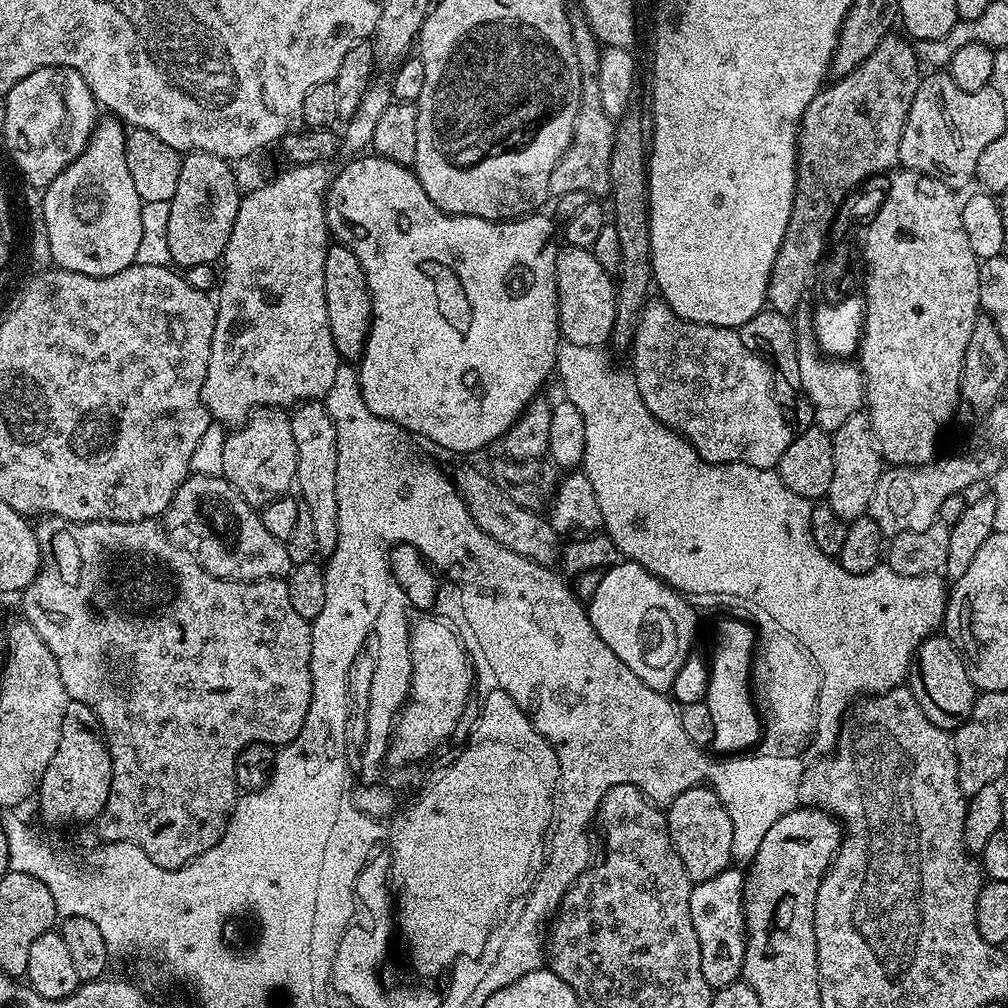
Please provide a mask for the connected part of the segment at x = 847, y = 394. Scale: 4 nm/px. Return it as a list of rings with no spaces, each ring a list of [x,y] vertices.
[[[800,310],[795,313],[796,353],[798,354],[798,374],[802,382],[802,390],[810,398],[815,427],[826,433],[834,433],[846,418],[857,415],[865,407],[864,373],[855,363],[847,359],[832,359],[824,355],[816,344],[815,334],[812,332],[811,311]]]

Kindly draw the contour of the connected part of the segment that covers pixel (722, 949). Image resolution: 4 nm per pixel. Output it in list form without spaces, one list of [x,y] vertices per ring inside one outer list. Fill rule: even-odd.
[[[729,866],[722,874],[693,883],[690,894],[690,922],[698,934],[702,954],[702,978],[713,990],[737,983],[744,970],[744,881],[743,871]]]

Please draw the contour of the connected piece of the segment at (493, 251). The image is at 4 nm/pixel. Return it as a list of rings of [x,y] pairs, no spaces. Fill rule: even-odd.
[[[375,154],[364,155],[352,158],[341,172],[337,171],[333,175],[332,185],[329,186],[328,195],[324,198],[326,222],[331,239],[346,246],[346,250],[350,250],[354,258],[358,258],[360,269],[372,295],[372,329],[364,347],[364,354],[358,361],[362,398],[374,414],[394,422],[413,437],[425,436],[430,443],[437,444],[448,452],[476,452],[495,440],[497,443],[523,414],[524,407],[543,389],[540,387],[547,382],[548,375],[553,375],[556,352],[562,343],[556,293],[557,225],[551,215],[548,217],[540,216],[541,214],[529,214],[523,218],[503,222],[483,220],[477,216],[452,216],[434,206],[430,198],[426,198],[426,190],[422,190],[411,167],[390,162]]]

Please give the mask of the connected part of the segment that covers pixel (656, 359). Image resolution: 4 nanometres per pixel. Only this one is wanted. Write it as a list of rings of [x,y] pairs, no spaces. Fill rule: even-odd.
[[[652,298],[636,320],[631,352],[630,371],[636,377],[638,394],[642,394],[646,410],[650,410],[658,422],[679,432],[702,459],[713,466],[749,464],[775,469],[779,465],[794,433],[786,418],[782,418],[782,410],[772,389],[772,372],[758,354],[746,350],[737,329],[684,320],[663,299]]]

